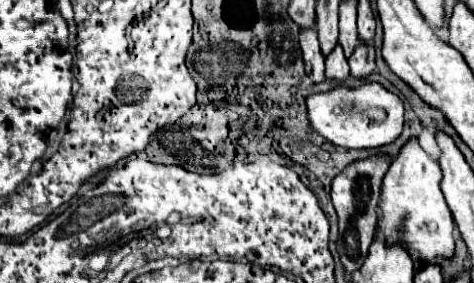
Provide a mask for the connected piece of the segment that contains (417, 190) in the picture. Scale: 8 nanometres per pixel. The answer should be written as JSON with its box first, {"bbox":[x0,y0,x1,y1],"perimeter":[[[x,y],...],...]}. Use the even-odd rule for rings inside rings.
{"bbox":[380,138,454,266],"perimeter":[[[410,138],[400,148],[400,154],[396,156],[396,160],[390,164],[386,172],[386,178],[382,184],[380,230],[384,232],[388,244],[396,240],[404,240],[416,266],[418,266],[418,260],[424,264],[428,262],[440,264],[442,258],[450,258],[454,254],[454,220],[440,190],[440,166],[418,144],[418,138]],[[430,222],[436,224],[434,230],[428,228]]]}

